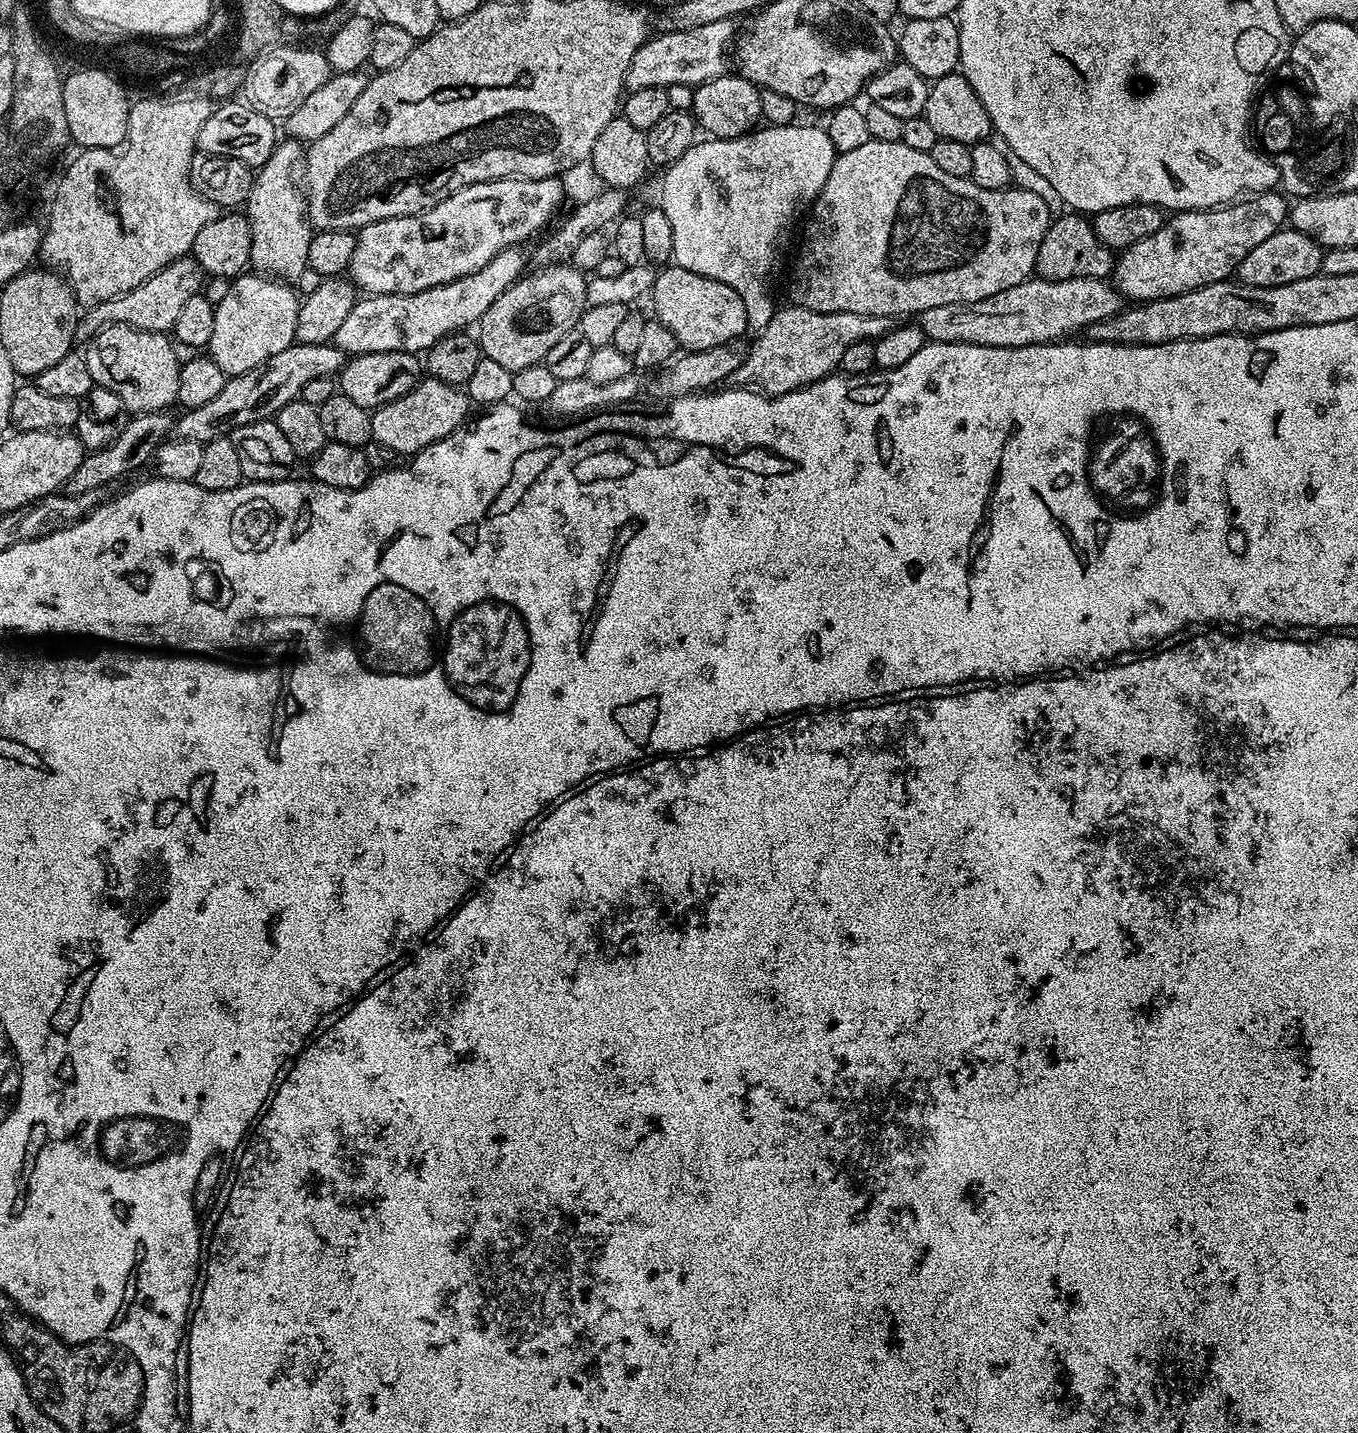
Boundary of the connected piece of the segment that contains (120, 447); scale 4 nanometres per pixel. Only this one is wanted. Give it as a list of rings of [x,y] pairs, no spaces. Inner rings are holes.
[[[166,410],[133,415],[114,442],[85,455],[83,462],[65,482],[62,489],[63,495],[77,496],[88,493],[90,490],[103,489],[106,484],[138,469],[147,461],[150,462],[155,455],[156,447],[169,437],[173,423],[173,415]]]

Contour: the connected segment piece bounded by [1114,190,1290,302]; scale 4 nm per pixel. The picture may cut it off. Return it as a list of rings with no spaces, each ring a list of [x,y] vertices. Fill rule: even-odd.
[[[1279,191],[1262,192],[1251,198],[1241,199],[1219,208],[1204,208],[1200,212],[1178,212],[1169,215],[1158,234],[1150,234],[1150,238],[1142,238],[1142,242],[1134,242],[1134,246],[1123,249],[1116,256],[1114,269],[1114,287],[1121,297],[1132,302],[1161,300],[1178,294],[1186,294],[1190,290],[1198,290],[1207,284],[1222,282],[1235,273],[1236,267],[1255,250],[1261,242],[1266,242],[1270,234],[1285,227],[1290,216],[1289,201],[1279,196]]]

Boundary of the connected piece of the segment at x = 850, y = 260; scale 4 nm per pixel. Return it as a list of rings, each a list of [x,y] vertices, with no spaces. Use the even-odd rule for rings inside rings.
[[[871,140],[866,146],[857,146],[855,150],[839,153],[830,166],[830,178],[826,178],[826,186],[818,194],[806,216],[804,228],[804,245],[796,256],[796,265],[792,268],[792,277],[788,280],[788,296],[793,305],[806,310],[819,312],[845,312],[846,314],[870,314],[871,316],[908,316],[931,310],[934,306],[950,306],[966,302],[982,302],[982,298],[990,298],[1002,290],[1010,290],[1010,286],[1018,286],[1018,282],[1029,279],[1036,271],[1038,262],[1038,246],[1042,246],[1042,238],[1046,238],[1048,225],[1052,223],[1054,214],[1038,198],[1038,194],[1030,194],[1030,190],[1009,186],[1002,190],[982,190],[982,186],[973,180],[953,178],[945,174],[938,166],[934,166],[928,153],[922,150],[910,150],[901,140],[894,142],[878,142]]]

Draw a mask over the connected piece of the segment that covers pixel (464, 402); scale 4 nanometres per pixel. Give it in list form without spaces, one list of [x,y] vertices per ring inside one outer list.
[[[424,378],[414,386],[414,390],[402,394],[402,398],[384,404],[372,412],[372,440],[394,450],[397,457],[411,458],[426,446],[430,446],[434,442],[452,435],[453,432],[457,432],[459,428],[463,428],[470,416],[468,408],[470,409],[470,401],[467,391],[463,387],[447,384],[441,380]]]

